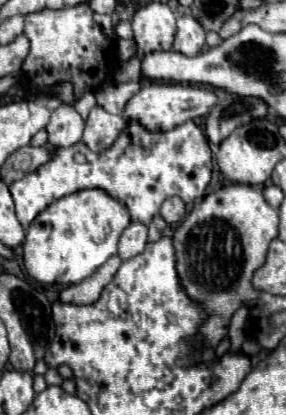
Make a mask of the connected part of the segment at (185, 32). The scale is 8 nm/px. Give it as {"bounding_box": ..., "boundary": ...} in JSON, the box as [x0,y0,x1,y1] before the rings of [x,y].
{"bounding_box":[173,16,205,56],"boundary":[[[193,16],[177,18],[177,34],[173,50],[183,52],[185,56],[195,56],[205,46],[205,30]]]}

